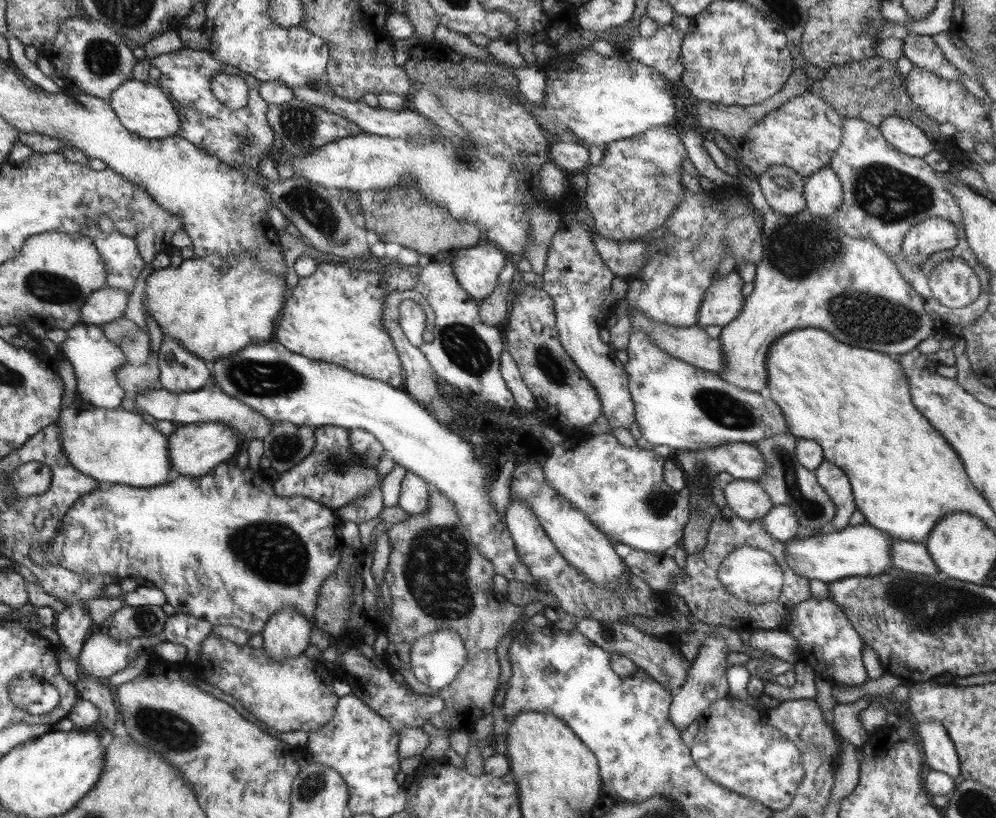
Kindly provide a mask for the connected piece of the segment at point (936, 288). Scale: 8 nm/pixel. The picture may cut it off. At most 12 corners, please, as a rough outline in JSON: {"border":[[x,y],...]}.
{"border":[[960,258],[930,272],[932,297],[964,310],[980,294],[978,276]]}

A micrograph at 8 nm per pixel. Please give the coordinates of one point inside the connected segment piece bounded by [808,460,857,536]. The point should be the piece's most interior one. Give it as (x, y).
(831, 478)

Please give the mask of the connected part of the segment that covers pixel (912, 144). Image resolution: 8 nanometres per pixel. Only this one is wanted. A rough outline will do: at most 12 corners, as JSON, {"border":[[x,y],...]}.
{"border":[[887,116],[879,126],[900,152],[923,158],[935,147],[911,120]]}

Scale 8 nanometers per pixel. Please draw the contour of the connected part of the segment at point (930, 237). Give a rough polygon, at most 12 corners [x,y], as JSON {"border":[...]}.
{"border":[[946,218],[915,224],[902,254],[921,266],[933,253],[956,247],[957,228]]}

